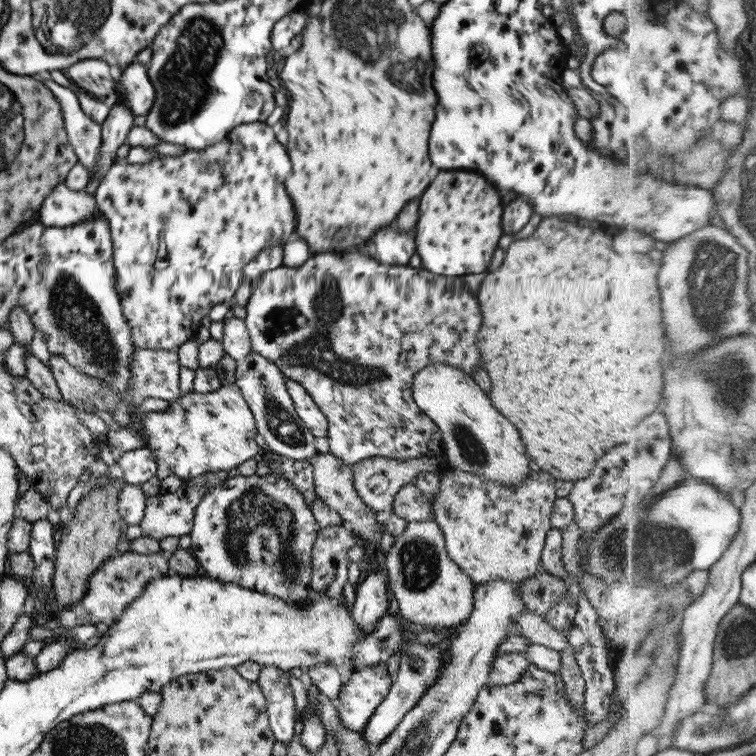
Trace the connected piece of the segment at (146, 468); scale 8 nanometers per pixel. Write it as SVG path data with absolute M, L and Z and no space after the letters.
M146 446L116 454L116 464L123 471L121 479L129 485L140 486L156 472L155 458Z

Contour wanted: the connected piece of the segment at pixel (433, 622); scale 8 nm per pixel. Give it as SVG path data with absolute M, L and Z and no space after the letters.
M432 520L407 522L401 536L381 560L389 574L389 590L397 601L402 621L421 626L457 626L471 613L475 588L468 576L448 556L441 531Z

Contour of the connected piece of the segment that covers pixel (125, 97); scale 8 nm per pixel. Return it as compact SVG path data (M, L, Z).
M133 62L121 68L114 92L121 94L120 102L133 116L147 114L155 95L153 84L147 78L147 66Z

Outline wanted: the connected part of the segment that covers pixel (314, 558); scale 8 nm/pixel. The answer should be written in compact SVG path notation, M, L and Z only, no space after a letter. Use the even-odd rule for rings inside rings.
M344 524L319 529L311 549L309 588L331 599L342 597L343 585L350 581L347 550L359 544L354 533Z

